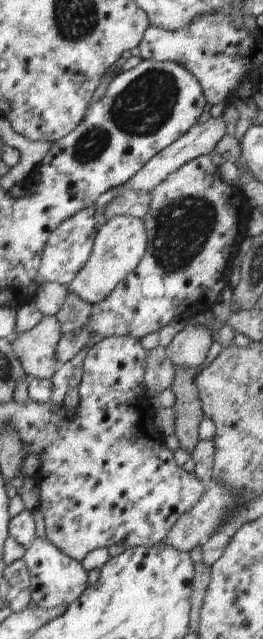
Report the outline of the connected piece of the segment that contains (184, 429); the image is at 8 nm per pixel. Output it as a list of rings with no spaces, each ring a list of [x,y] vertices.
[[[202,366],[189,369],[175,367],[175,379],[170,388],[176,398],[175,435],[181,444],[180,449],[187,451],[189,455],[195,451],[200,441],[199,426],[204,418],[196,387],[196,378],[201,371]]]

